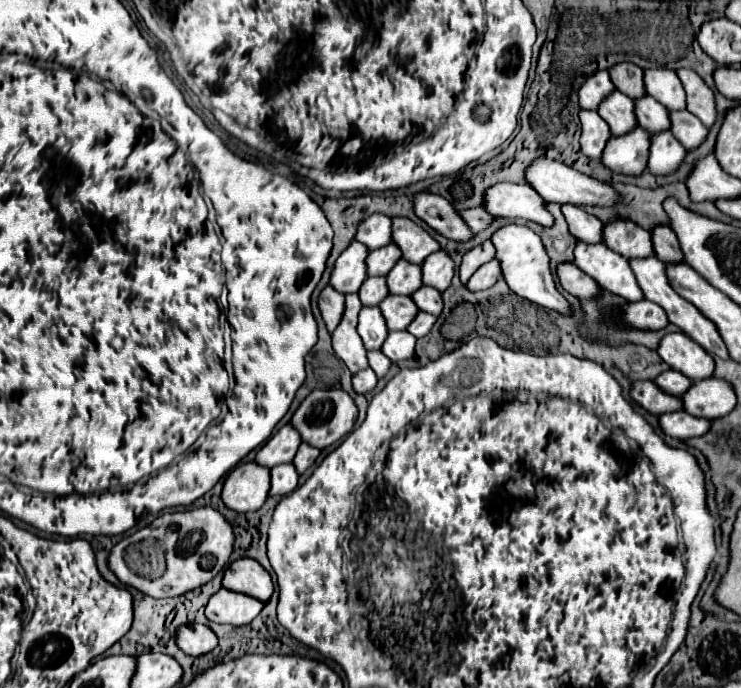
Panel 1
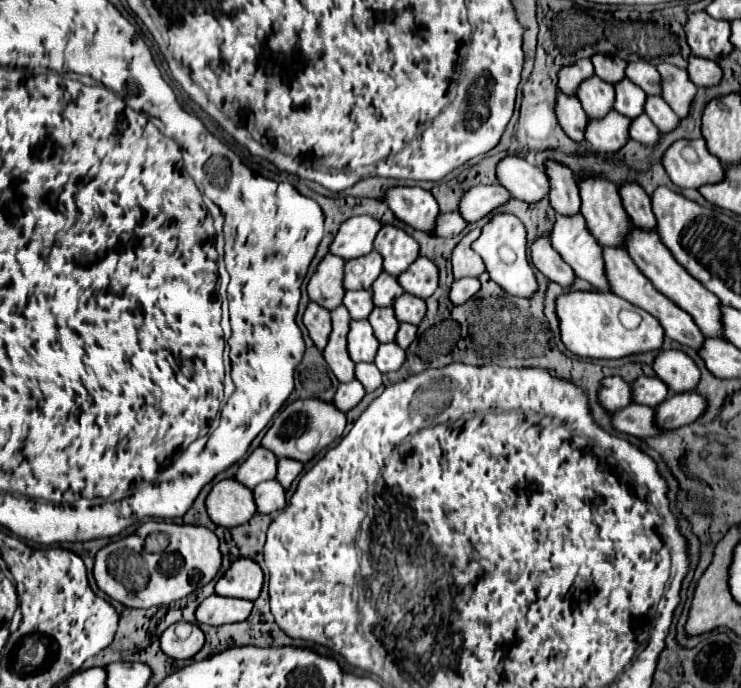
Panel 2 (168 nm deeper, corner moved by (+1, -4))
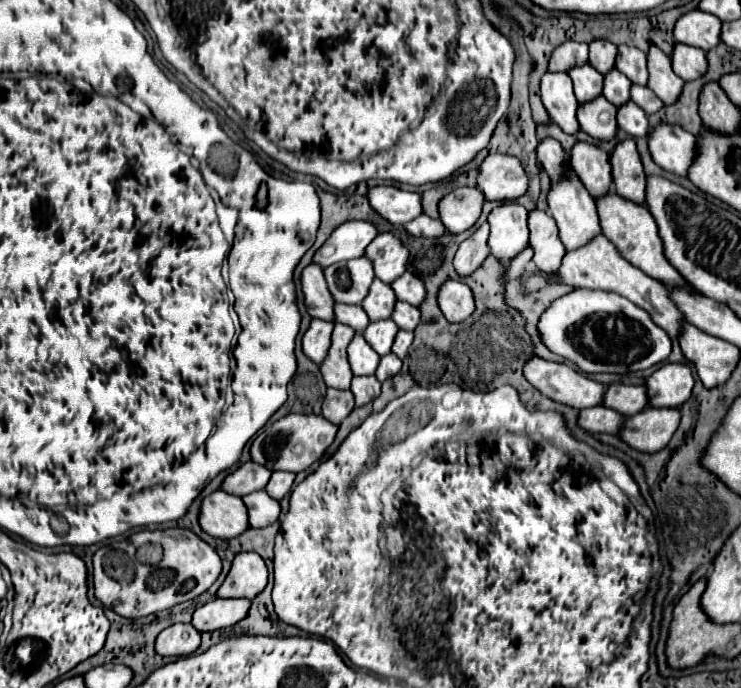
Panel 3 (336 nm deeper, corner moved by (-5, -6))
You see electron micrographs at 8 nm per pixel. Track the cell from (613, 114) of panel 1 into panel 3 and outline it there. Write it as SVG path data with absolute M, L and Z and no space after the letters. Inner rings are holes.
M589 63L583 67L571 69L569 77L573 79L575 97L579 103L589 103L591 97L597 99L599 95L603 95L603 75L595 71Z

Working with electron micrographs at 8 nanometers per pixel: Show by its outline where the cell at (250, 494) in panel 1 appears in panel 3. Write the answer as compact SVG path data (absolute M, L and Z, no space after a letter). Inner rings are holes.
M217 489L215 493L203 499L199 523L213 537L233 539L249 529L247 505L241 497Z

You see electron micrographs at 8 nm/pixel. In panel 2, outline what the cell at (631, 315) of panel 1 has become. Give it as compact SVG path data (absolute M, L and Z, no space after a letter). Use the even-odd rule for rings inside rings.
M569 291L557 297L555 301L555 315L559 319L559 331L563 345L577 357L589 357L589 359L623 359L637 353L647 351L659 351L663 345L663 329L659 321L649 315L647 311L631 305L629 301L603 291Z

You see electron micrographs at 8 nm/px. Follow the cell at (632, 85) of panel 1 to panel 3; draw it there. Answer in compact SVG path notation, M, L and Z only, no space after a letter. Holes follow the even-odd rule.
M593 41L589 45L589 65L603 75L615 69L615 55L617 55L617 47L609 41Z

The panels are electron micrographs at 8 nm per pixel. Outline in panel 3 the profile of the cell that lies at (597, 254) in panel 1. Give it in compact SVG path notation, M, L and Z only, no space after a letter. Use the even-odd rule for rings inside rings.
M569 169L567 177L563 181L553 183L551 193L547 197L547 203L549 203L551 217L557 221L559 237L561 237L561 243L565 245L565 251L575 251L575 247L583 247L595 235L601 235L601 225L599 225L599 215L597 215L595 201L587 193L587 189L583 187L583 183L579 181L579 177L575 175L573 169Z

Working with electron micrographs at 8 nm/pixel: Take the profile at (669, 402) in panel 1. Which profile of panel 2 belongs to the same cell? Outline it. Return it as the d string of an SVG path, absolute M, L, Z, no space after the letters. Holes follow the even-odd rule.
M605 377L601 381L601 389L597 399L605 411L617 411L631 403L631 385L621 377Z

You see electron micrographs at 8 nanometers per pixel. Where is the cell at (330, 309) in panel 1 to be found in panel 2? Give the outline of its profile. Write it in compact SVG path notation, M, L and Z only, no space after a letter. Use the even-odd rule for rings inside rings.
M309 303L307 309L305 309L305 315L303 315L303 323L305 323L305 327L309 331L309 337L315 343L315 347L319 351L323 351L327 341L329 341L329 333L331 333L329 311L321 309L319 305Z

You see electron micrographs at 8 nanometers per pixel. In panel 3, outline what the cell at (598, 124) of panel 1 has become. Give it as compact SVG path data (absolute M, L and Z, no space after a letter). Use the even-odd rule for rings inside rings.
M545 73L541 79L541 99L553 123L565 133L575 135L581 127L575 119L579 101L573 93L573 83L567 73Z

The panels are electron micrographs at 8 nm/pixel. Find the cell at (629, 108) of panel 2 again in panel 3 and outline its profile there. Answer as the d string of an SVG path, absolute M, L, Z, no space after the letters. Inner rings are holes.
M617 69L609 71L605 75L605 87L603 87L603 97L613 103L615 107L623 107L623 103L629 103L631 99L631 81Z

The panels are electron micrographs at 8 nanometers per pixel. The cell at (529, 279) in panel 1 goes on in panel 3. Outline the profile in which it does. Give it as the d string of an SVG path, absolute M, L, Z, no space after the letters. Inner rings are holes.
M507 201L489 213L489 249L499 263L509 263L513 255L519 255L529 245L527 209L517 201Z

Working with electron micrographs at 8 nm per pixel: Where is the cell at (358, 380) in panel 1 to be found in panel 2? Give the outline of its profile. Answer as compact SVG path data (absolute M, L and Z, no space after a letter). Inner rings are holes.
M349 381L349 383L341 383L335 391L335 397L333 397L333 405L347 413L349 409L353 409L365 395L365 389L361 389L361 383L359 381Z

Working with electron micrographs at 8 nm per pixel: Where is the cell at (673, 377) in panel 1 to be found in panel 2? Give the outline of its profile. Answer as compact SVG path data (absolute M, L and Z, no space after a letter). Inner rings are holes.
M637 377L631 385L631 393L633 403L649 405L655 409L667 397L669 389L657 377Z

